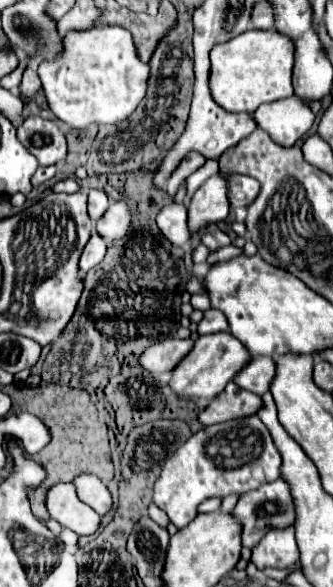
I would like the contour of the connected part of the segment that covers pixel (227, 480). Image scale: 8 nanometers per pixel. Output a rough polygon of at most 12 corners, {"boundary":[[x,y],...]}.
{"boundary":[[256,415],[204,427],[166,461],[154,503],[178,529],[204,499],[280,477]]}

